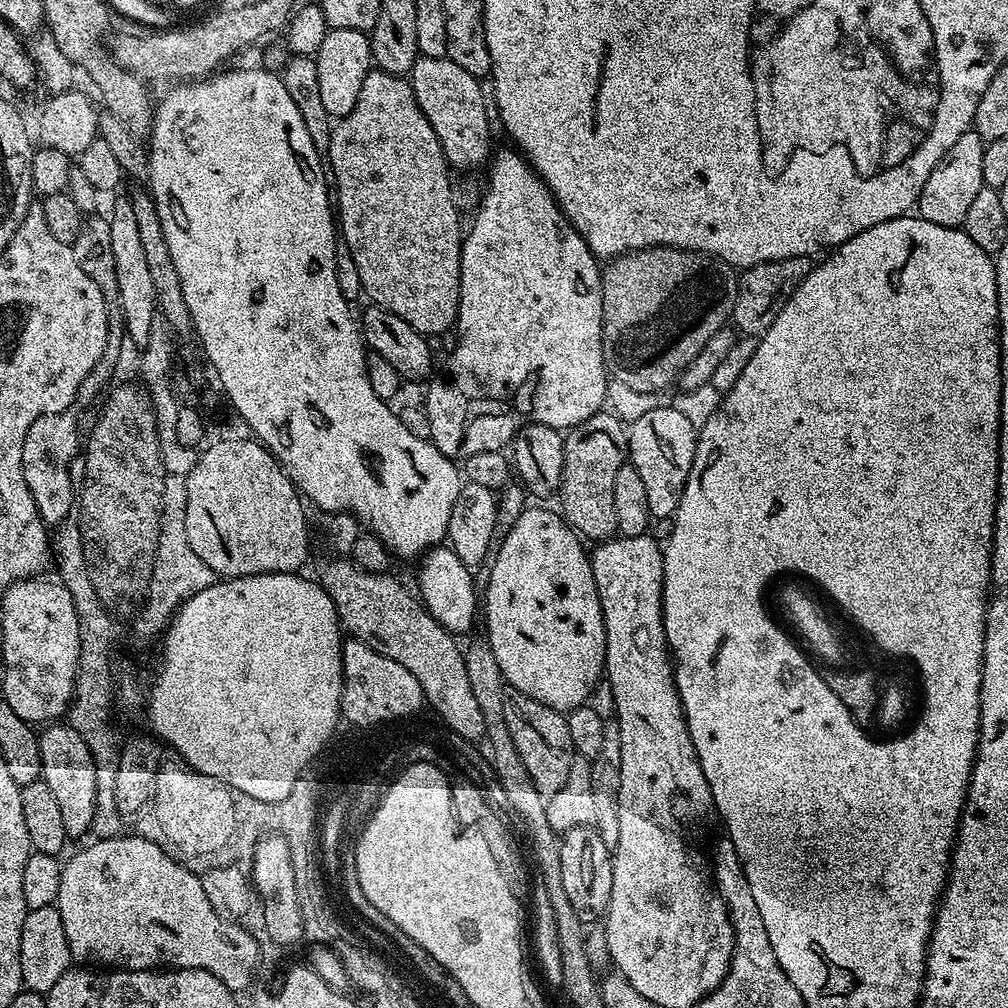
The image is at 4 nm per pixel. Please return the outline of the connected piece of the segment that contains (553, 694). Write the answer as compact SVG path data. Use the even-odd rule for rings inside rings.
M525 507L524 512L514 522L512 528L505 533L501 548L498 550L498 556L494 560L493 570L490 572L489 584L482 592L482 616L484 612L484 624L488 627L486 639L492 647L498 666L501 668L503 679L511 687L513 684L516 687L513 689L519 695L528 696L543 704L545 708L553 708L555 712L565 714L571 712L573 708L581 707L587 701L588 695L592 693L596 683L602 679L604 672L604 615L600 609L598 590L592 577L592 561L586 548L584 552L583 546L585 547L581 537L568 525L567 520L559 511L551 512L548 508Z

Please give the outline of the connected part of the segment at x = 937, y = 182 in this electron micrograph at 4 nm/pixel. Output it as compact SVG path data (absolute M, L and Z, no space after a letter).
M969 130L946 150L946 158L934 166L930 178L926 178L926 186L922 186L922 194L918 201L918 215L923 220L934 222L938 226L947 228L960 228L970 211L970 205L978 190L985 188L982 178L982 154L986 141L976 133Z

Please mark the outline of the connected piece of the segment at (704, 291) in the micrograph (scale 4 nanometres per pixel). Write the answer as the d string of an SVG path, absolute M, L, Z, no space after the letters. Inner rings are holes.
M639 248L636 252L615 257L609 264L612 265L609 268L605 267L600 277L604 363L611 379L626 383L634 391L658 394L663 388L668 388L671 384L675 385L686 370L686 366L690 366L690 362L694 362L694 358L698 358L702 346L706 346L706 342L710 342L710 338L714 338L714 334L718 334L718 330L729 323L736 297L737 273L731 264L726 264L714 256L709 256L703 252L687 252L681 248Z

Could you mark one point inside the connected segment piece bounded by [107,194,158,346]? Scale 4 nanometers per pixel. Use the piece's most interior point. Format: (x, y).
(137, 299)

